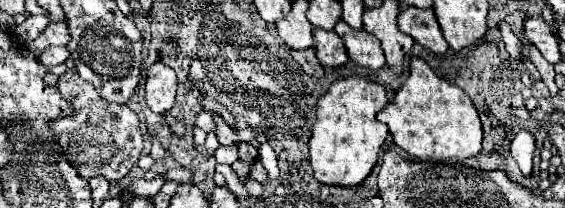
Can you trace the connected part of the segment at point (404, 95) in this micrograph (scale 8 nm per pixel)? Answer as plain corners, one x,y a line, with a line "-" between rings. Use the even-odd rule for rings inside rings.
421,58
411,60
407,82
395,94
395,100
377,114
377,120
387,124
395,144
413,160
465,160
481,150
483,128
471,98
461,88
441,80

